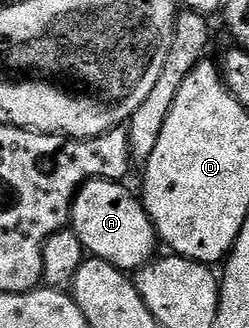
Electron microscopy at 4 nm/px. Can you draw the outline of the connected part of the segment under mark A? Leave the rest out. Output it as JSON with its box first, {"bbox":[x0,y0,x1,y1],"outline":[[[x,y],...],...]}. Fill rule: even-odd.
{"bbox":[70,179,158,273],"outline":[[[90,179],[79,191],[72,203],[72,218],[70,230],[82,241],[85,252],[93,259],[101,259],[110,265],[114,265],[125,273],[135,273],[149,262],[157,254],[158,236],[152,218],[148,216],[148,210],[139,198],[130,195],[125,184],[110,179]]]}

